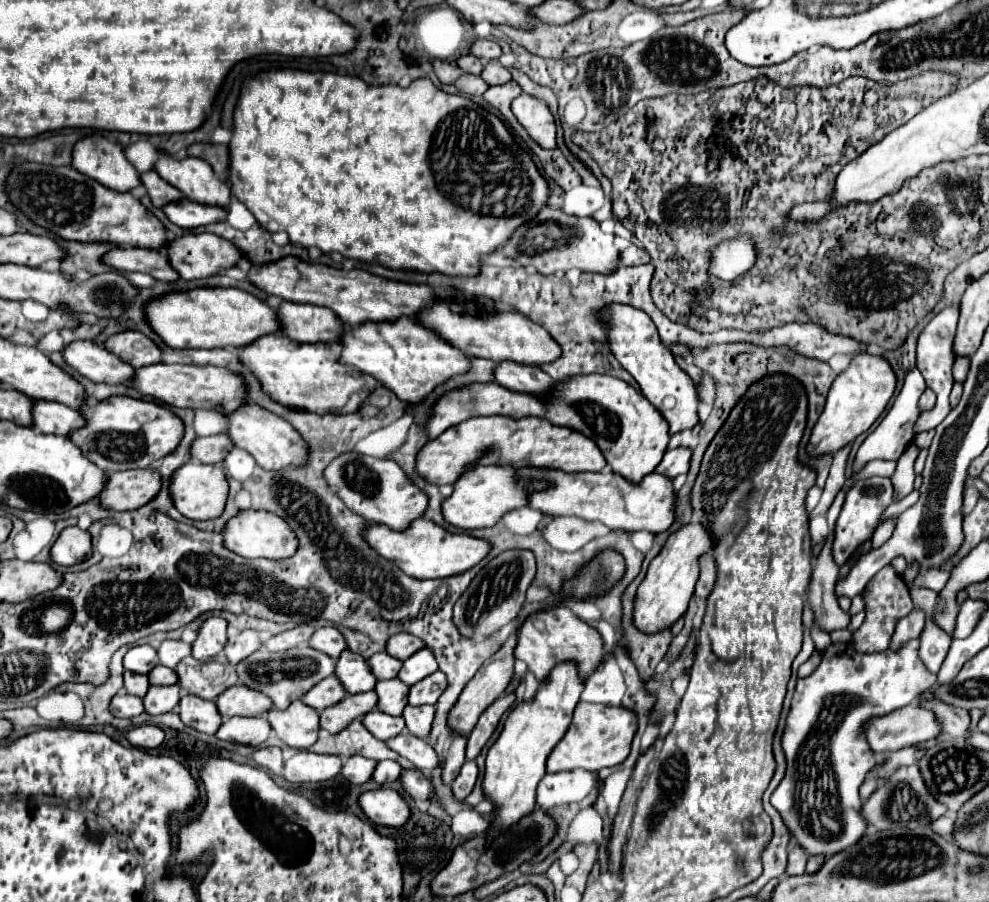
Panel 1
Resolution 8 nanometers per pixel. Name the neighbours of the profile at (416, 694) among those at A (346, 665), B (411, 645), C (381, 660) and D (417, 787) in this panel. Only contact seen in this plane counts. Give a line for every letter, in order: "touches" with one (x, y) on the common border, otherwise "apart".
A: apart
B: apart
C: apart
D: apart

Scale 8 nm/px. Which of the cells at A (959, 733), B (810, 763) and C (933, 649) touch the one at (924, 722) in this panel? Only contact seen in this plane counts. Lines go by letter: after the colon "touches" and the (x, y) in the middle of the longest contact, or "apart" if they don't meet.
A: touches (936, 717)
B: touches (880, 716)
C: apart

